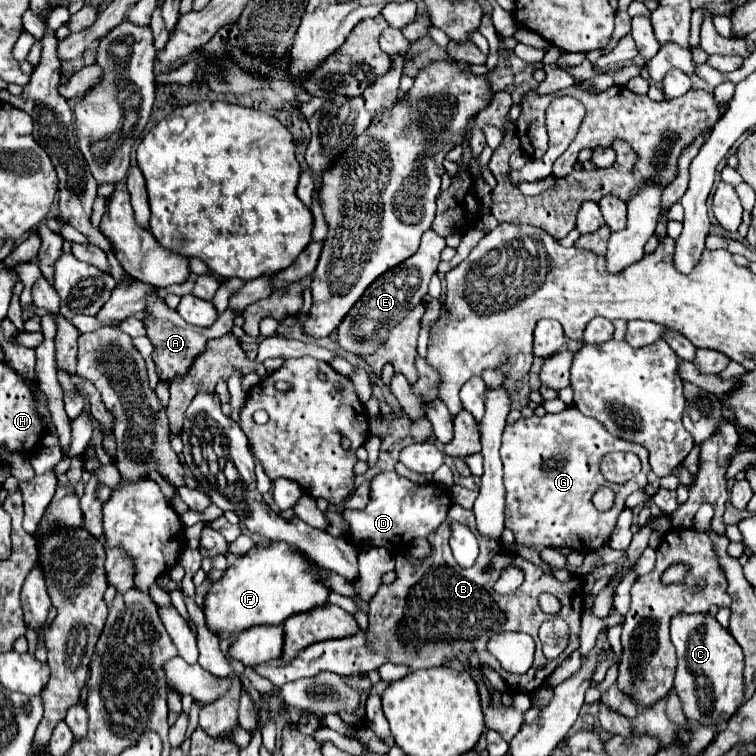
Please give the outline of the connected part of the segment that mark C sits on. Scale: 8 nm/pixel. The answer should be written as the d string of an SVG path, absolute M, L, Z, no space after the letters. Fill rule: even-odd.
M678 614L670 626L672 642L678 654L674 690L682 700L688 720L700 724L728 722L744 702L744 656L732 634L708 614Z

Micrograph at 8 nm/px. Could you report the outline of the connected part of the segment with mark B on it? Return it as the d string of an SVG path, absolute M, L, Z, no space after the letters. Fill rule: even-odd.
M452 504L448 518L438 526L436 534L428 536L428 542L432 546L430 554L422 560L412 558L412 554L398 554L396 556L396 580L392 584L382 584L374 598L370 600L370 626L368 632L358 632L350 638L340 640L324 640L316 642L312 646L306 646L298 652L298 656L292 662L272 660L262 662L254 666L254 672L262 678L268 678L274 686L282 686L300 678L312 678L324 670L336 672L336 674L364 674L370 670L380 668L384 662L404 664L412 670L420 668L432 668L442 666L444 658L454 660L456 654L464 652L470 656L472 650L478 652L482 664L490 664L494 670L500 672L500 676L506 680L510 688L516 688L516 692L530 694L532 690L538 690L546 684L548 676L566 660L570 654L578 648L578 632L580 632L580 618L584 610L584 578L580 574L570 574L568 582L558 582L552 574L542 570L540 566L516 556L514 552L506 550L500 542L490 540L486 536L478 534L480 542L480 556L472 568L460 568L452 556L452 550L448 546L448 524L450 520L458 520L462 524L468 524L476 532L476 522L472 510L462 508L460 504ZM514 564L520 566L526 574L524 584L508 596L502 596L494 592L494 582L498 580L504 566ZM488 568L488 572L482 572ZM542 592L554 594L562 608L562 618L570 626L570 644L566 652L558 660L546 660L542 654L538 628L544 620L550 618L550 614L544 614L538 606L538 596ZM514 630L514 632L526 632L536 642L536 658L532 668L518 676L512 672L506 672L500 662L488 654L486 644L492 634Z

